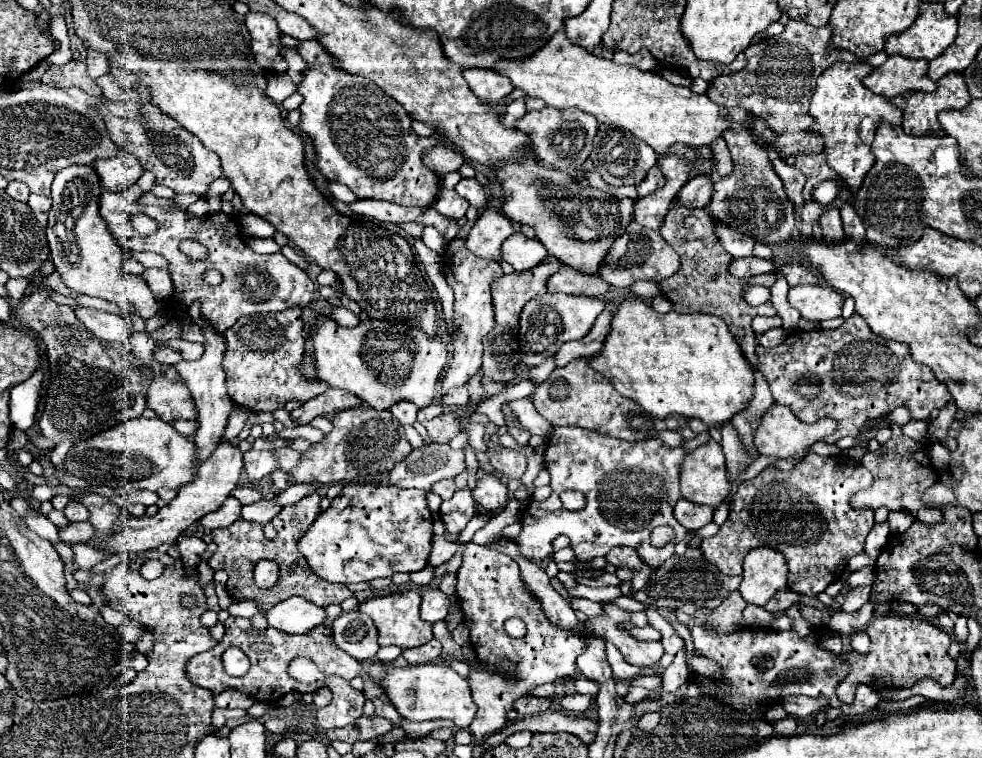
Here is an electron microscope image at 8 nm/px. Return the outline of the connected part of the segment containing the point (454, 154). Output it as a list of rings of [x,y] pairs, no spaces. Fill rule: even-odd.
[[[435,147],[431,149],[425,157],[423,157],[423,163],[435,171],[437,175],[445,175],[445,173],[451,173],[451,171],[457,171],[463,163],[465,163],[465,157],[459,153],[459,151],[453,151],[449,147]]]

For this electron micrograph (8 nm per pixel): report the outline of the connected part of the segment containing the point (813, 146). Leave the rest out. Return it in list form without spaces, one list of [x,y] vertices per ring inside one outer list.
[[[789,21],[781,35],[767,37],[761,43],[749,45],[745,51],[747,67],[735,75],[721,75],[711,81],[707,97],[723,107],[743,107],[747,113],[755,113],[755,117],[763,119],[767,127],[777,133],[777,139],[771,141],[771,149],[775,149],[781,157],[791,157],[797,153],[821,153],[823,137],[815,137],[805,129],[813,123],[808,115],[809,102],[817,77],[829,69],[837,61],[855,63],[857,57],[849,51],[827,51],[827,43],[831,39],[831,29],[811,27],[803,21]]]

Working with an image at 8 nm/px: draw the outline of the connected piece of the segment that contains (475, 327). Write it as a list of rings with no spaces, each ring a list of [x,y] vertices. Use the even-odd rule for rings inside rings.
[[[453,239],[447,245],[447,251],[445,251],[445,267],[443,267],[443,271],[445,271],[447,283],[455,291],[453,325],[457,327],[457,329],[449,331],[451,343],[453,343],[453,359],[449,363],[447,373],[441,379],[441,395],[445,397],[445,395],[449,395],[451,389],[465,385],[475,375],[475,371],[481,367],[481,355],[483,355],[483,343],[481,341],[491,331],[491,327],[495,325],[489,285],[503,275],[503,269],[495,261],[487,261],[487,259],[481,259],[481,257],[473,255],[465,247],[465,241]]]

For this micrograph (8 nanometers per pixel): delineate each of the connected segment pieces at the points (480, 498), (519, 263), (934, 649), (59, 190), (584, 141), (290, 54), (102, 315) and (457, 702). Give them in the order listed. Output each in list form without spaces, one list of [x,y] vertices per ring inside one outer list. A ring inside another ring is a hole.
[[[493,475],[481,477],[471,495],[475,503],[485,507],[487,511],[501,511],[507,505],[507,487]]]
[[[521,231],[513,233],[503,243],[503,261],[511,263],[515,271],[527,271],[533,269],[533,265],[539,265],[547,261],[549,253],[537,239],[527,239]]]
[[[877,617],[871,621],[871,625],[867,625],[865,631],[871,639],[871,649],[865,655],[855,651],[847,653],[851,671],[845,679],[849,683],[865,683],[881,693],[887,687],[911,687],[907,683],[915,683],[925,677],[935,679],[941,685],[951,685],[955,681],[957,667],[947,653],[951,639],[937,625],[915,617]]]
[[[89,165],[65,167],[55,175],[51,187],[53,207],[49,211],[49,227],[47,227],[51,259],[67,287],[91,297],[117,303],[121,309],[131,311],[147,321],[157,313],[157,301],[145,279],[125,273],[121,265],[123,249],[119,247],[117,239],[109,233],[107,225],[99,215],[99,195],[101,195],[101,183],[97,173]],[[55,231],[67,231],[67,237],[55,239]]]
[[[545,107],[541,111],[527,111],[517,123],[515,127],[519,131],[523,131],[525,135],[529,135],[535,153],[541,161],[545,161],[547,165],[553,165],[559,171],[571,173],[575,169],[579,169],[585,159],[589,157],[591,149],[593,149],[593,139],[597,135],[597,121],[595,117],[575,109],[555,109],[555,107]]]
[[[285,49],[285,61],[289,63],[289,69],[287,69],[287,75],[291,77],[291,81],[295,85],[299,85],[303,81],[303,71],[309,69],[309,65],[301,59],[301,55],[293,49]]]
[[[75,307],[75,315],[79,315],[79,321],[91,331],[97,339],[107,343],[127,343],[131,335],[131,323],[125,321],[121,315],[97,311],[89,307]]]
[[[373,661],[369,665],[369,677],[385,691],[385,697],[393,703],[393,707],[403,719],[409,721],[451,719],[459,729],[467,729],[477,713],[475,703],[471,699],[469,683],[447,665],[429,663],[429,665],[399,669],[383,661]]]

